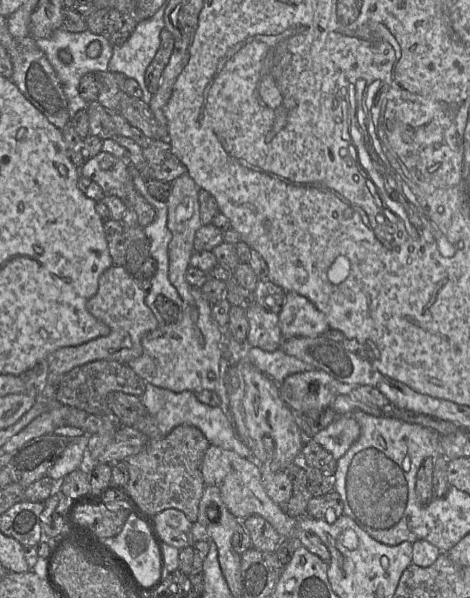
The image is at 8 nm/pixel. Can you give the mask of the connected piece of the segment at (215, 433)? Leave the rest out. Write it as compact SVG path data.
M151 383L146 384L145 391L139 398L148 413L156 420L157 427L162 436L168 435L179 425L193 426L203 433L210 445L233 451L243 458L253 459L250 449L238 438L234 430L229 408L228 412L226 412L220 406L212 407L203 404L191 391L175 393Z

